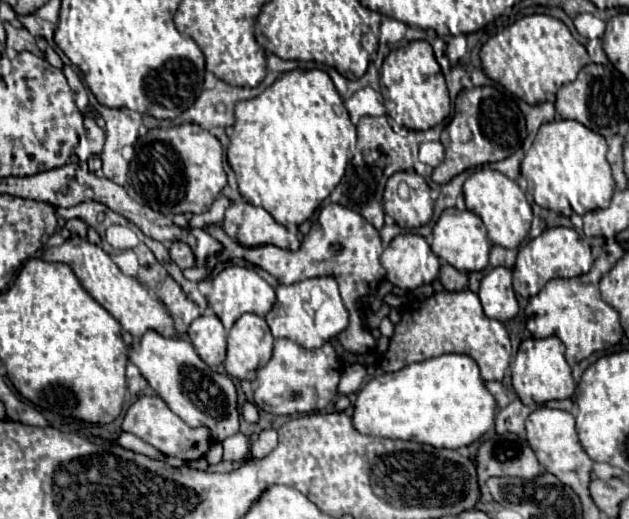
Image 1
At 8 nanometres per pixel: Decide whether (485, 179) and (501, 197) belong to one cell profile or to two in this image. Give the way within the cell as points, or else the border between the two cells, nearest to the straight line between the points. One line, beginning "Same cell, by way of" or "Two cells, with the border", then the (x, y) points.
Same cell, by way of (492, 190)

